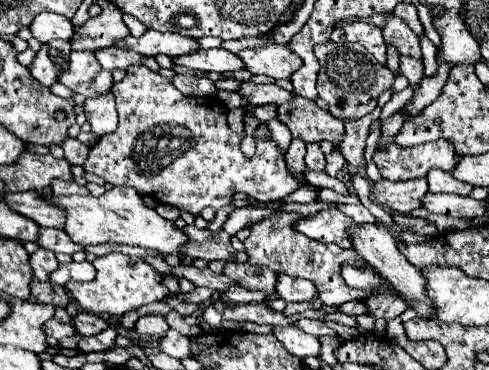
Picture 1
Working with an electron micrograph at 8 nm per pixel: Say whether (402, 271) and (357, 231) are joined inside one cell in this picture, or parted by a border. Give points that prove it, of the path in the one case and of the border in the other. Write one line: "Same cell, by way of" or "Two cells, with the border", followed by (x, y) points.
Same cell, by way of (380, 238)

